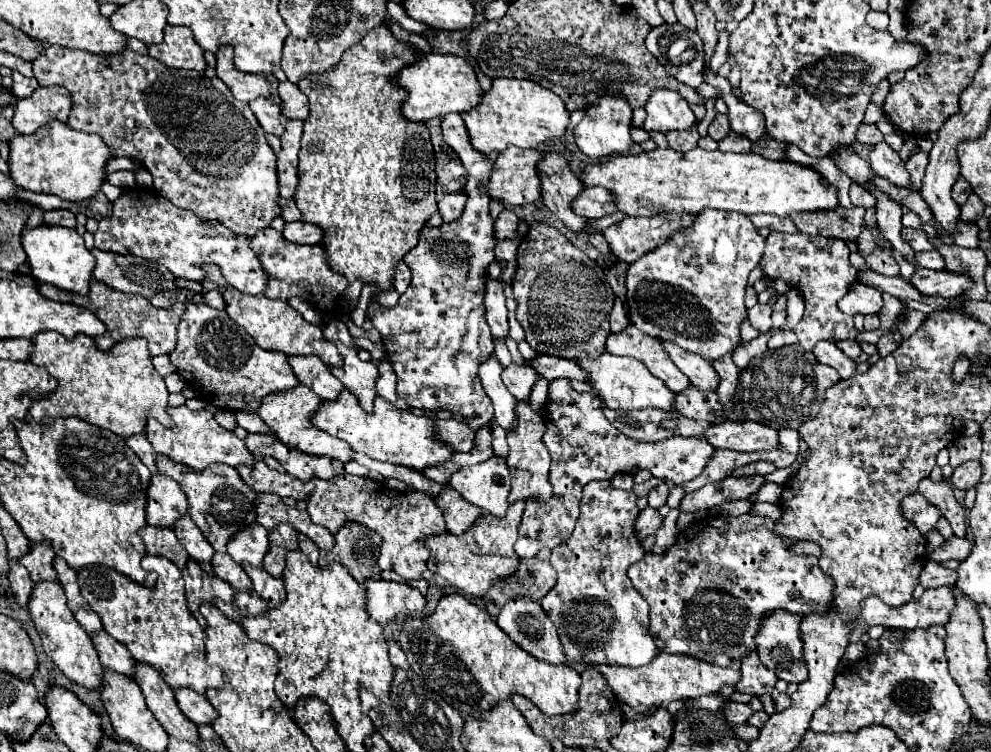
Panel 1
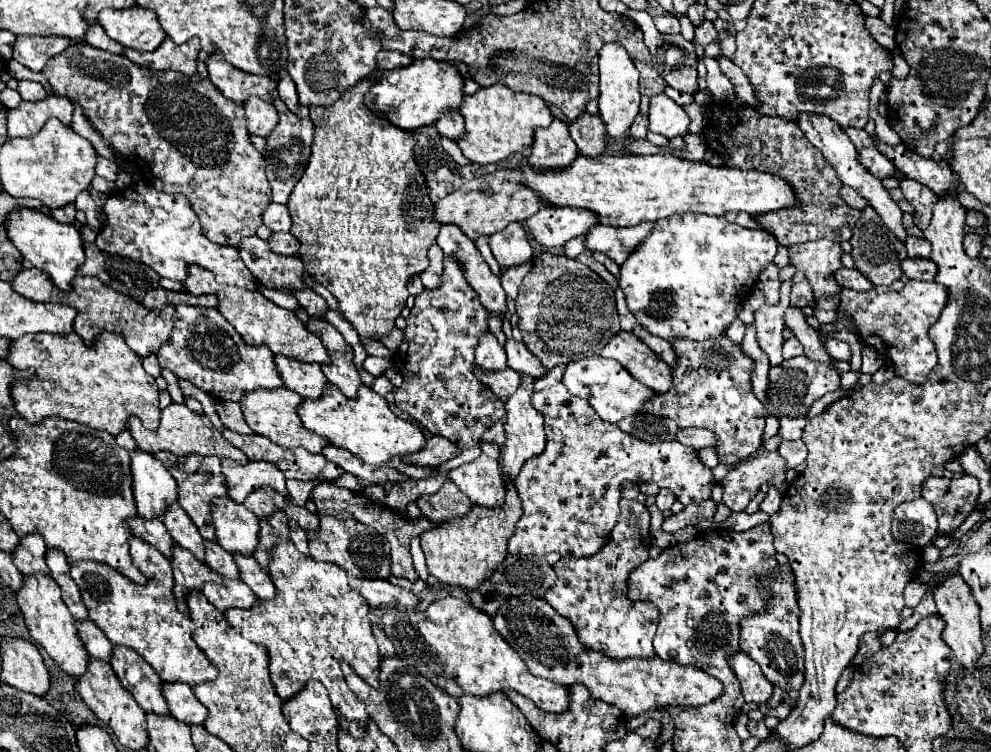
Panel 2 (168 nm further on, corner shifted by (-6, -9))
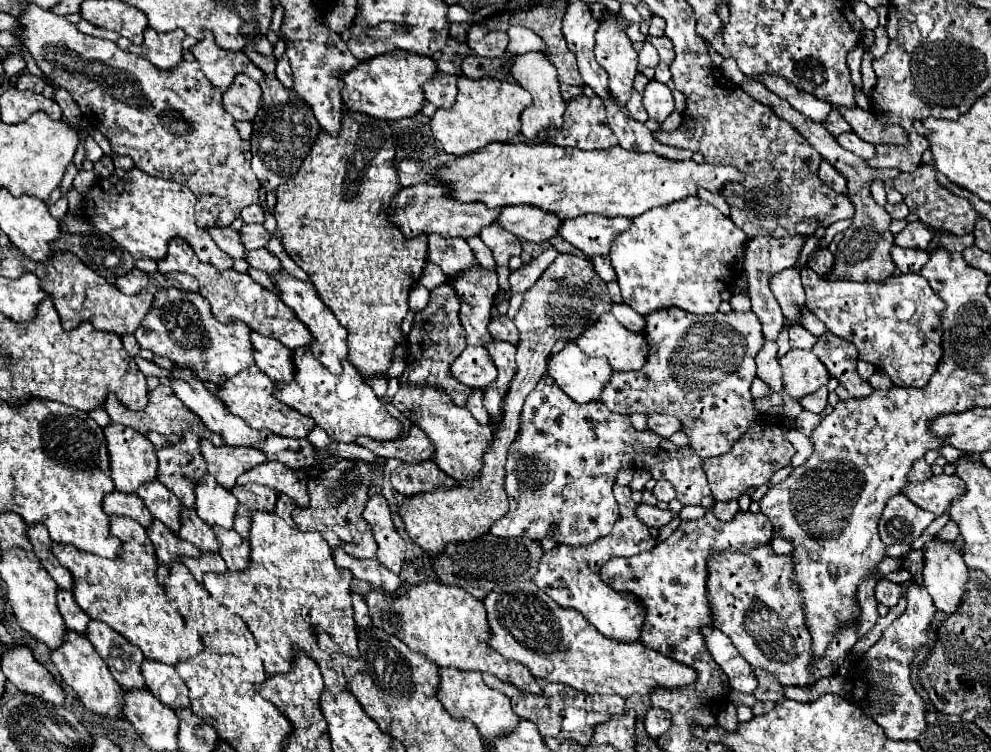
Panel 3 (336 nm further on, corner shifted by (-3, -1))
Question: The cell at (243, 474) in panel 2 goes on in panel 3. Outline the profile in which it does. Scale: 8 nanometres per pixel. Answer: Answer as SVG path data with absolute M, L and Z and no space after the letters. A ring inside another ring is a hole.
M209 440L199 442L203 458L207 462L207 472L215 476L215 480L223 488L231 488L245 470L265 462L265 454L257 448L243 448L243 446L213 446Z

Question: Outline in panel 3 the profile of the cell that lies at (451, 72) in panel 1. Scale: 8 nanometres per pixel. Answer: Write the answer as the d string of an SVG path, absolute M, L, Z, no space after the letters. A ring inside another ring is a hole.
M399 50L385 52L383 56L373 56L371 60L357 64L357 68L341 76L343 80L341 100L345 110L361 112L371 118L379 118L379 120L409 118L415 112L419 112L421 106L425 104L423 84L431 80L435 72L437 72L437 66L427 56L399 52Z

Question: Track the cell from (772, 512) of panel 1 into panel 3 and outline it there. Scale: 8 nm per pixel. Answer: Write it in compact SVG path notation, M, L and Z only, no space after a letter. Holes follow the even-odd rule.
M729 500L729 502L715 502L713 506L713 514L721 520L721 522L729 522L733 520L733 516L739 512L737 500Z

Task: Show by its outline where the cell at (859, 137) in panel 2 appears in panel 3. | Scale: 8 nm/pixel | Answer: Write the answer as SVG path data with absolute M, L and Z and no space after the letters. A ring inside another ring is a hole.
M833 108L833 112L829 112L825 128L827 128L833 136L839 136L839 134L843 134L843 132L851 132L851 126L843 120L843 116L839 114L837 108Z

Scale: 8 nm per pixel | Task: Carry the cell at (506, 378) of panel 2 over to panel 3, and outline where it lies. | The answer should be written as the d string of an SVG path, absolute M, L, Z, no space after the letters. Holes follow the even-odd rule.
M467 346L451 364L451 374L465 386L485 388L497 378L497 368L483 346Z

